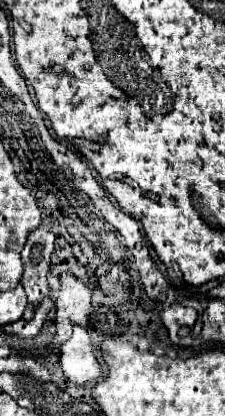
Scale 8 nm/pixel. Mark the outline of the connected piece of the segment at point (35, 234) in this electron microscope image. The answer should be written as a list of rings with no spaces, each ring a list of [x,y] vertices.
[[[35,228],[27,236],[27,242],[23,246],[21,258],[25,264],[25,272],[21,276],[21,286],[27,292],[29,304],[41,302],[41,298],[49,292],[49,284],[45,276],[51,264],[53,242],[55,242],[53,232],[47,232],[45,228]]]

